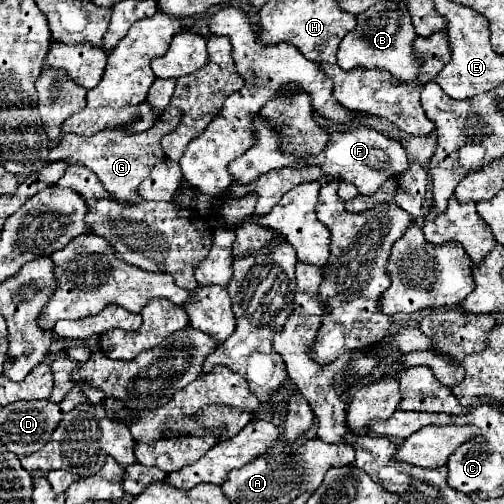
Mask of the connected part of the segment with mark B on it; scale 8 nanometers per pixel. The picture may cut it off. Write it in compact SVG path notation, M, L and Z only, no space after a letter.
M404 3L400 5L372 5L356 17L358 25L350 31L338 49L338 65L346 71L354 67L368 69L384 69L390 71L400 81L412 81L420 73L420 63L416 61L416 53L412 51L412 41L416 39L416 31L410 19L410 13Z

